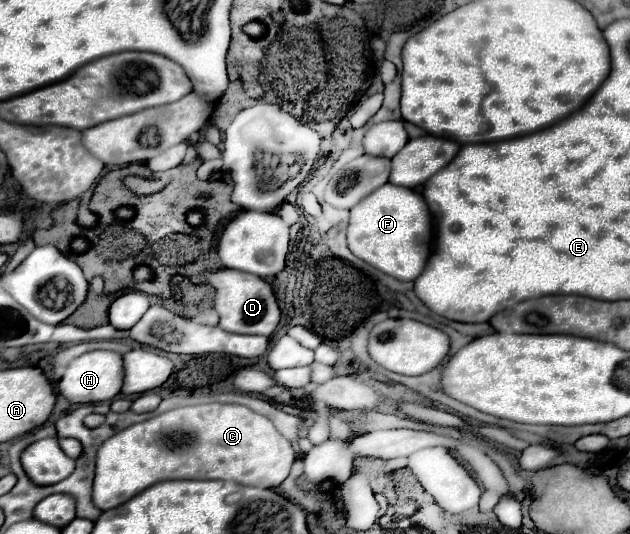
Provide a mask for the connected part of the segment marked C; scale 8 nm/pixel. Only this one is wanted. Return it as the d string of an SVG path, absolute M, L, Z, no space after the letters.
M198 404L182 406L160 416L154 416L146 422L132 424L130 428L108 438L96 456L96 478L92 502L100 510L116 508L128 502L132 496L140 494L144 488L164 480L182 480L182 478L200 478L200 480L232 480L244 486L258 488L278 488L290 474L294 462L292 444L274 428L274 424L254 410L240 404Z

